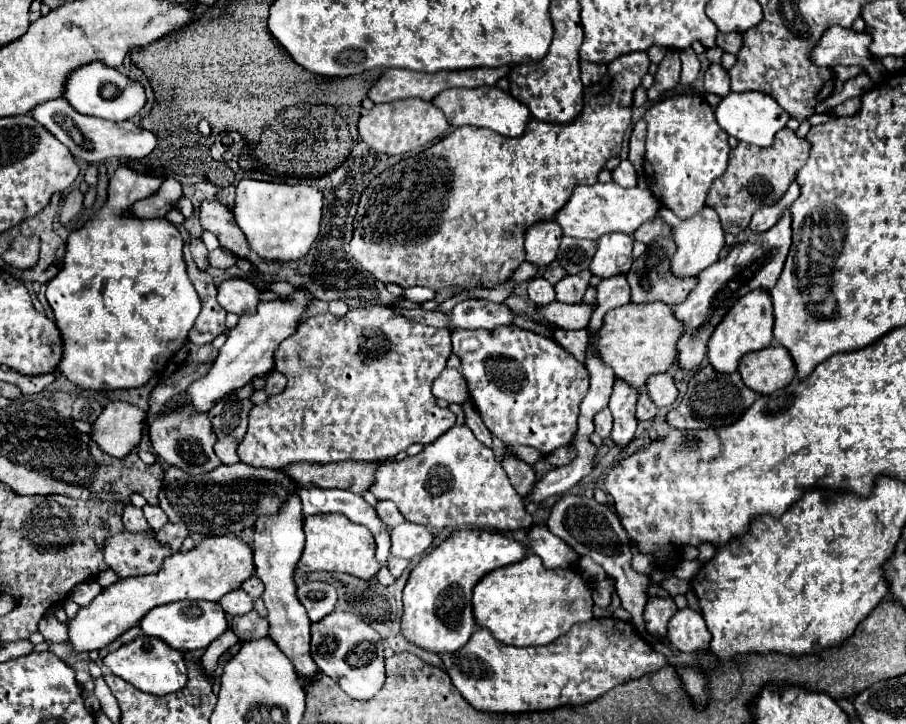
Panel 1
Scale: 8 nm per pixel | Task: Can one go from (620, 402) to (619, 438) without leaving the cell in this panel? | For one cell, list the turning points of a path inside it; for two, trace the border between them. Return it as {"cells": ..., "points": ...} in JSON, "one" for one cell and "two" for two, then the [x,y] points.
{"cells":"one","points":[[615,411],[629,431]]}

